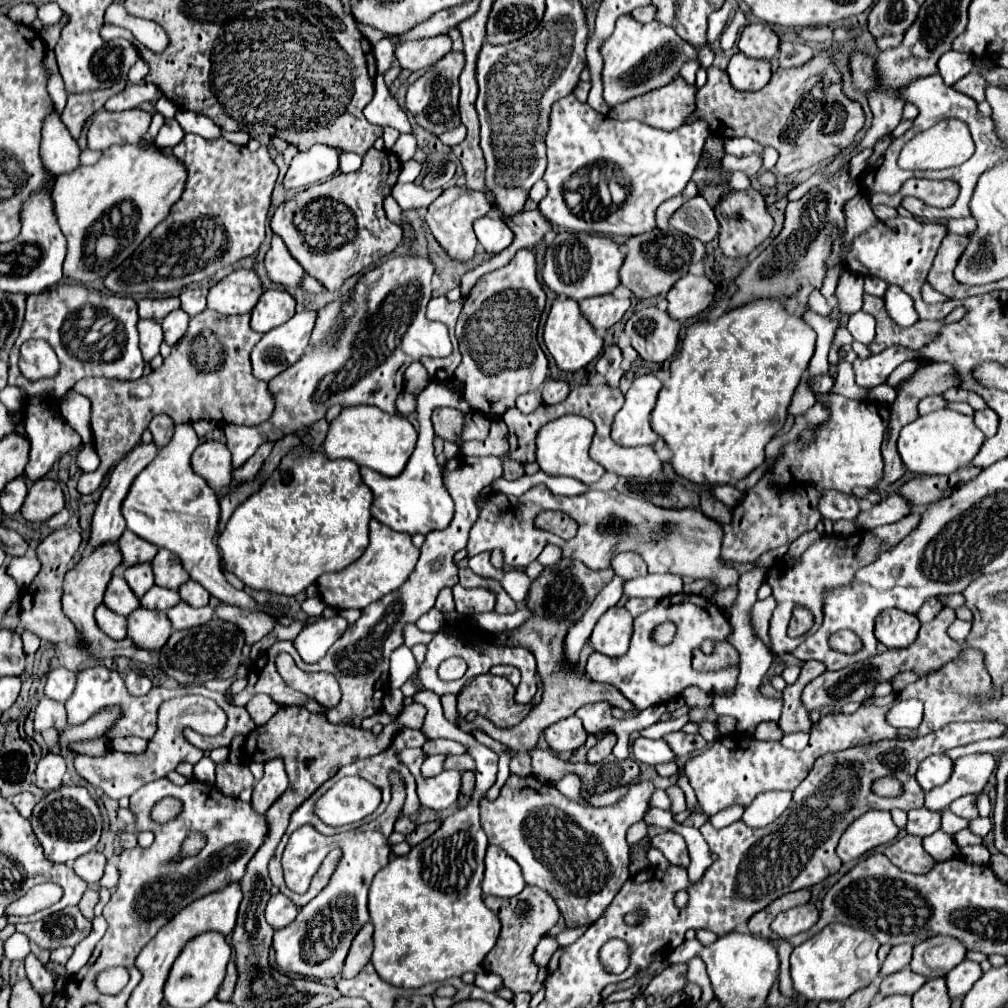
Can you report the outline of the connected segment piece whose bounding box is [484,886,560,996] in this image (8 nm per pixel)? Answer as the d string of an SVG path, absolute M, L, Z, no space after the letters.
M526 886L522 894L514 898L484 898L484 904L498 914L502 922L502 932L496 942L496 946L486 954L484 968L488 972L494 972L504 978L504 986L512 992L530 992L532 996L542 988L542 982L538 980L538 968L532 962L532 954L536 950L536 944L550 932L550 928L556 926L560 918L560 910L550 894L546 894L540 888Z

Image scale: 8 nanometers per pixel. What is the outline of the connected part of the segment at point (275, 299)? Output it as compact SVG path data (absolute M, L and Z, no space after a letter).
M266 290L252 310L252 328L260 334L284 324L294 316L296 300L284 290Z

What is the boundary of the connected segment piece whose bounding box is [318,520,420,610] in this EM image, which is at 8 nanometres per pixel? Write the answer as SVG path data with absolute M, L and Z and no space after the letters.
M372 520L370 522L370 544L366 552L348 568L340 572L324 574L322 578L318 578L318 592L330 608L362 610L368 604L380 600L384 594L390 594L392 590L400 588L408 580L410 572L414 570L418 556L420 556L420 550L412 544L410 536L406 536L404 532L396 532L378 520Z

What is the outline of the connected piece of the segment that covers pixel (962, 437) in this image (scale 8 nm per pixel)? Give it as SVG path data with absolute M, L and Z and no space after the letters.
M938 410L910 422L898 438L898 452L904 466L914 474L950 474L966 466L980 450L984 442L982 430L976 428L972 416L964 416L954 410Z

